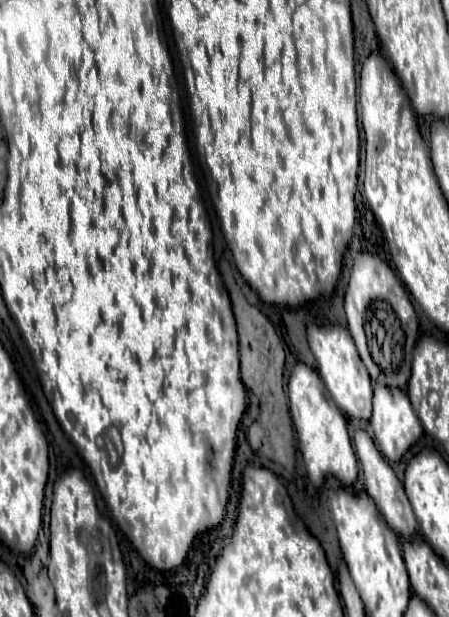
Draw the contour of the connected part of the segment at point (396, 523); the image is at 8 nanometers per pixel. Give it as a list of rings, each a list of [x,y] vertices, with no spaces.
[[[356,431],[354,433],[354,449],[356,449],[356,457],[364,469],[364,479],[366,479],[366,491],[368,495],[376,501],[376,507],[378,511],[382,513],[382,517],[386,519],[386,523],[400,535],[404,537],[412,537],[418,533],[418,523],[416,523],[416,517],[414,517],[414,511],[412,511],[412,505],[408,501],[408,495],[404,491],[404,485],[402,481],[396,477],[396,473],[392,471],[392,467],[386,463],[384,455],[378,451],[374,439],[366,433],[366,431]]]

